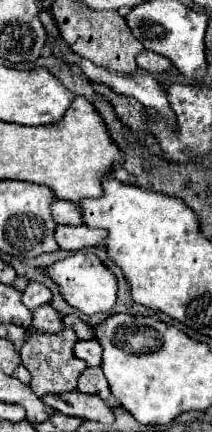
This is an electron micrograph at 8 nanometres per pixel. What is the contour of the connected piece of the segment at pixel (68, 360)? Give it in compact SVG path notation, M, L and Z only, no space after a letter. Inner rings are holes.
M63 328L57 334L33 334L23 344L21 358L23 358L23 366L33 376L31 390L35 394L39 394L39 396L43 396L47 392L61 394L61 392L71 392L77 388L77 378L87 368L87 364L83 360L75 358L75 354L73 354L75 342L77 342L77 336L69 328Z

